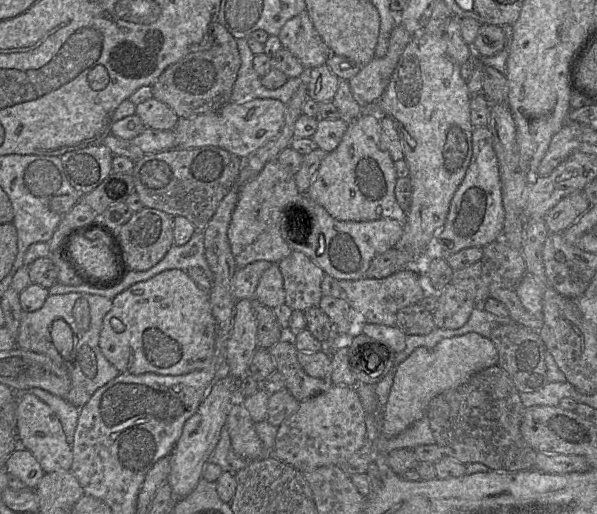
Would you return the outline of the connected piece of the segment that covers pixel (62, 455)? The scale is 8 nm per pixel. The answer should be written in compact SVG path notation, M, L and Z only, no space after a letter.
M29 391L18 394L16 426L19 446L35 457L44 473L71 469L72 449L59 418L48 404Z

